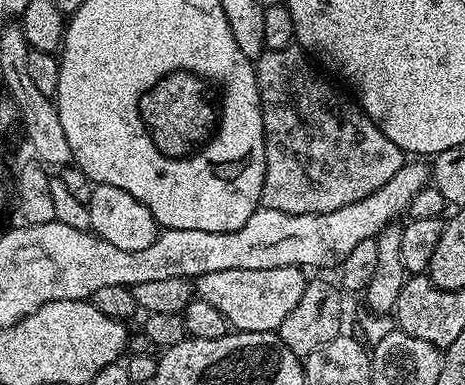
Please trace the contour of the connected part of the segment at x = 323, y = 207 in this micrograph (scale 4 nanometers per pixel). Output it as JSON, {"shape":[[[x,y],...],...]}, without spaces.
{"shape":[[[294,45],[287,49],[275,49],[266,51],[255,60],[257,68],[257,84],[259,85],[259,97],[261,98],[261,116],[265,126],[265,176],[263,177],[263,189],[261,190],[261,207],[275,209],[279,213],[291,213],[292,215],[302,215],[303,213],[331,213],[335,209],[343,209],[343,205],[355,205],[355,201],[363,201],[363,197],[371,197],[375,189],[387,185],[395,173],[399,173],[401,164],[406,162],[407,155],[375,125],[365,115],[365,111],[348,94],[340,95],[331,84],[325,79],[320,79],[313,72],[314,64],[310,56],[302,51],[300,47]]]}

